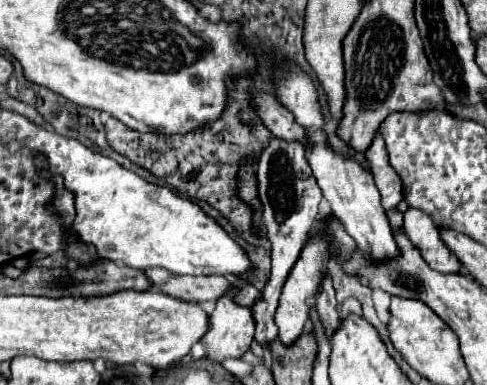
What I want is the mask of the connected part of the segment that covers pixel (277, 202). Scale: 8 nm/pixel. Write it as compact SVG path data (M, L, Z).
M273 138L257 164L257 184L259 184L259 202L263 208L263 224L267 238L271 242L271 278L263 286L263 298L251 306L255 320L255 340L263 346L269 346L277 338L277 326L273 322L273 314L277 308L277 300L281 296L281 288L293 264L299 258L299 252L307 240L307 232L319 218L319 202L323 198L321 188L313 180L313 172L309 162L305 160L305 148L301 144L285 142L281 138Z

